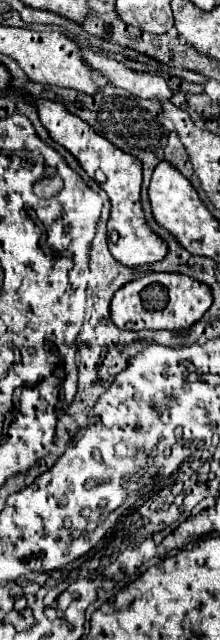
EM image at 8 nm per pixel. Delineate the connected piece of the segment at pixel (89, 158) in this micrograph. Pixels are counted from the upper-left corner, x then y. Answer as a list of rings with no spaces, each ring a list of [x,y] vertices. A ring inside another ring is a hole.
[[[36,100],[36,108],[40,114],[42,126],[48,130],[50,138],[64,146],[86,170],[86,174],[94,174],[96,170],[104,172],[106,182],[102,184],[104,192],[108,194],[112,202],[112,212],[108,220],[108,248],[110,254],[124,266],[138,268],[144,264],[154,264],[162,260],[168,254],[168,244],[150,230],[146,216],[142,214],[142,204],[140,204],[140,184],[142,184],[142,164],[134,156],[128,156],[126,152],[120,152],[112,142],[104,140],[104,136],[96,134],[84,120],[78,116],[70,114],[62,104],[50,102],[50,100]]]

